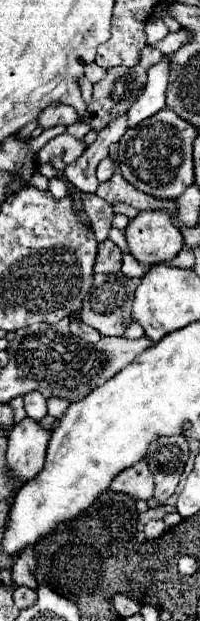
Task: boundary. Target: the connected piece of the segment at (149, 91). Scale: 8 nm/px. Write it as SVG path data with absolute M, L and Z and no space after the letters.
M163 58L159 64L149 68L147 86L127 112L127 128L135 128L135 124L143 122L145 118L165 108L165 90L167 90L167 80L169 80L167 68L169 68L169 58Z

